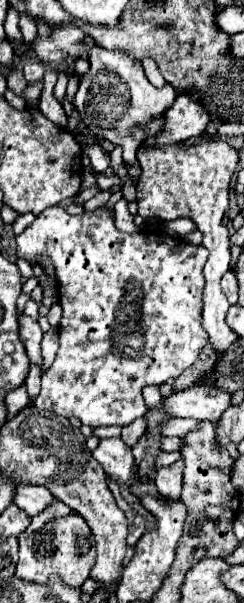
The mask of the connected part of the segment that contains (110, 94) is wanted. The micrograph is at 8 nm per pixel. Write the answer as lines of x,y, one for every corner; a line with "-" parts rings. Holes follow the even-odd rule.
93,46
89,52
89,70
81,76
79,90
75,94
75,108
79,110
85,126
95,134
101,136
115,146
123,148
123,162
129,166
129,178
133,184
139,182
141,170
133,170
133,154
137,152
137,144
145,138
145,134
135,128
147,124
147,120
163,114
173,100
177,98
177,92
165,84
163,90
157,90
153,84
149,84
143,66
139,60
129,58
129,54
119,52
119,50
105,50
101,46
-
133,132
133,134
131,134

